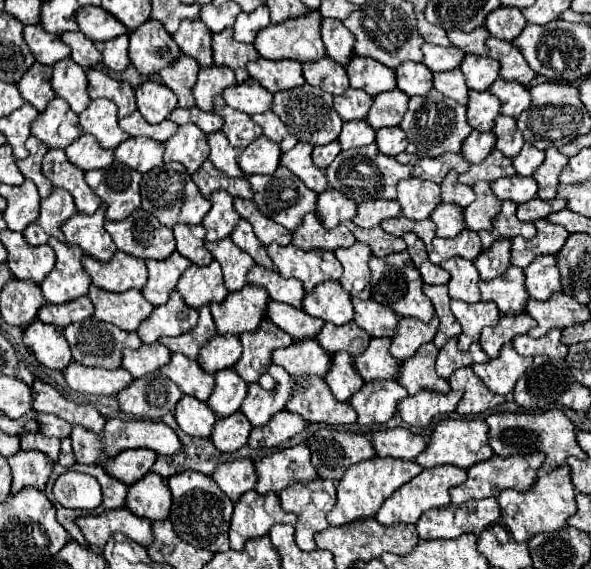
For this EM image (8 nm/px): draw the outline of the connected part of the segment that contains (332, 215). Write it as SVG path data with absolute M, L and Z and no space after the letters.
M327 189L317 199L317 215L325 229L333 229L341 221L353 219L357 215L357 205L351 199L343 197L339 191Z

